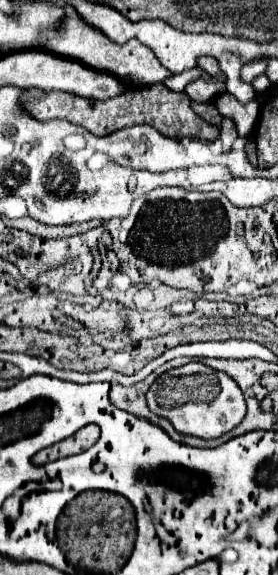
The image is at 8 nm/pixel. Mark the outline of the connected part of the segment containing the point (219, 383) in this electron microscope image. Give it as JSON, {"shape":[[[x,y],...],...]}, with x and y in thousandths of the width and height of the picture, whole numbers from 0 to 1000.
{"shape":[[[712,628],[583,649],[540,670],[525,697],[532,711],[568,725],[604,729],[640,753],[719,763],[799,760],[806,753],[835,750],[885,722],[885,701],[863,673],[806,645],[770,645],[763,638],[734,638]]]}

